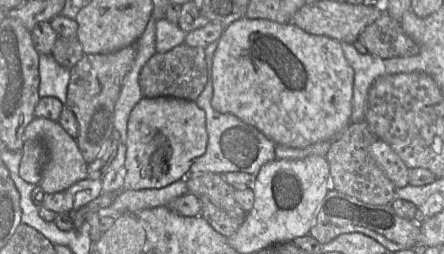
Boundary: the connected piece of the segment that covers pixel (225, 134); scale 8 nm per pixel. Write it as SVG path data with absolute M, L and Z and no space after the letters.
M218 40L212 42L205 48L205 60L208 73L207 83L195 101L197 106L203 109L206 114L207 148L202 156L194 159L189 168L189 173L214 172L224 174L228 172L244 172L256 177L263 165L276 159L276 143L257 128L243 122L236 116L229 113L219 113L212 107L212 65L217 46Z

